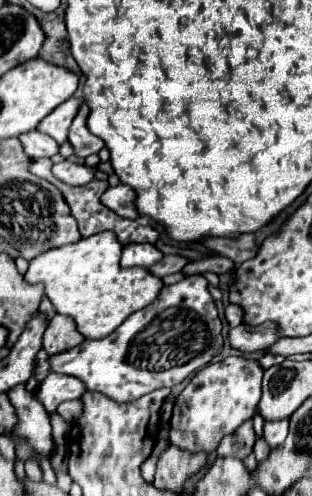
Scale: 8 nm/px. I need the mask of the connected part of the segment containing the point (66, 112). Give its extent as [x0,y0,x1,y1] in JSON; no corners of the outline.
[38,97,82,145]

